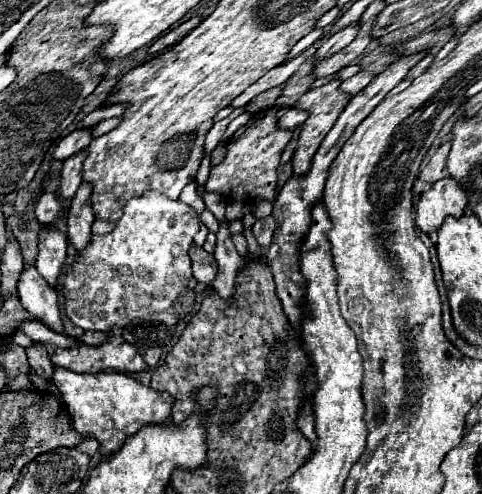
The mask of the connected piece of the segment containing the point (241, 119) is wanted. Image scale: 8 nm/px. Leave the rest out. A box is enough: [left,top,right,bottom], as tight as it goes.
[224,112,252,140]

